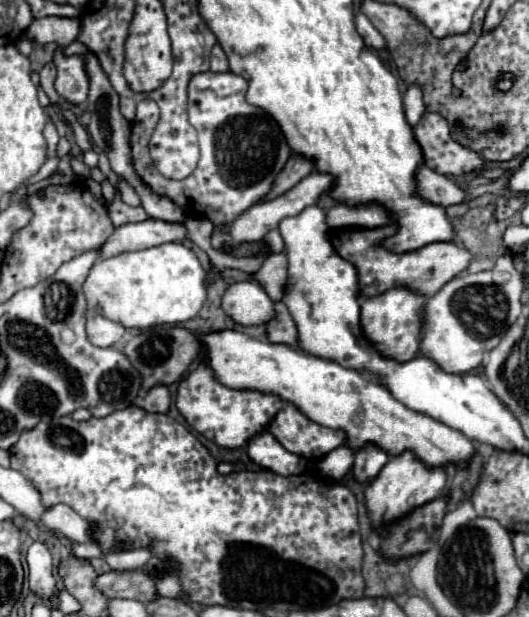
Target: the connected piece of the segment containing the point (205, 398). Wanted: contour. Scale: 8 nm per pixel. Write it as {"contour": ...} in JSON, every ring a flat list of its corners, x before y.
{"contour":[[201,363,195,371,191,371,191,375,187,375,179,383,175,405,185,417,185,421,203,437,217,443,219,447,235,449,243,447,243,443,247,443,257,433,267,431,269,423,273,421,273,415,279,413,285,403,275,395,265,395,257,391,235,391,223,387,219,381,213,379,209,365]]}

